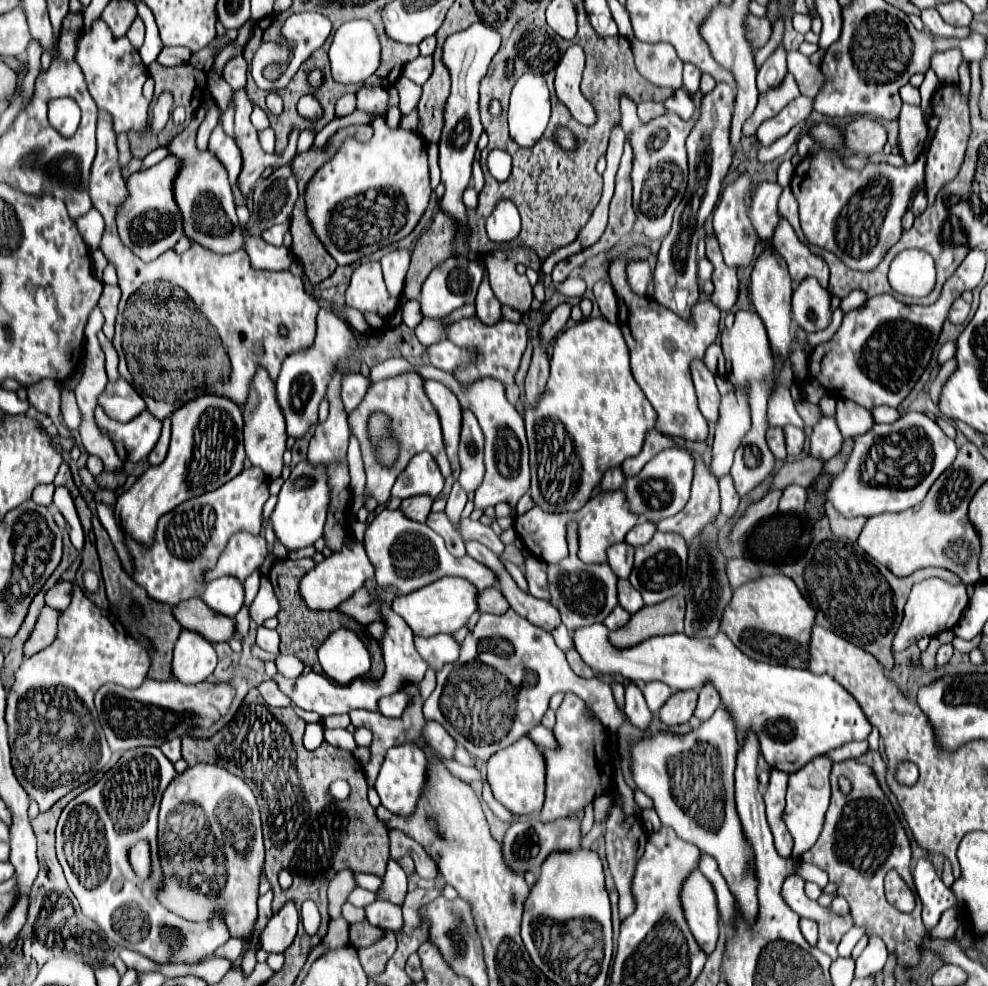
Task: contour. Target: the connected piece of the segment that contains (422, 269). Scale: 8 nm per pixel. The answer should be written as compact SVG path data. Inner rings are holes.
M437 212L433 216L429 230L423 232L419 242L415 244L411 266L405 278L405 290L403 290L407 300L419 298L427 274L451 256L453 236L455 236L455 228L451 224L451 218L443 212Z

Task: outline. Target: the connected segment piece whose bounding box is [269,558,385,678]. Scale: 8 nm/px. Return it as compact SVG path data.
M301 558L301 560L275 560L271 570L269 570L269 580L275 588L275 594L277 594L277 600L279 600L279 614L277 614L277 620L279 620L279 626L277 626L277 632L281 636L281 654L293 654L297 658L301 658L301 662L306 666L313 668L314 672L323 674L323 670L317 662L317 646L323 643L323 640L337 630L337 624L339 626L347 626L351 630L355 630L359 636L367 638L365 644L371 652L371 660L373 660L373 666L369 670L369 678L381 678L383 672L385 672L385 664L383 664L383 652L381 652L381 646L375 638L371 638L371 634L367 634L367 628L363 624L357 624L353 622L353 618L347 618L343 616L343 612L339 612L337 608L335 610L323 610L323 612L317 612L317 610L307 610L307 606L303 606L303 598L299 598L299 578L303 578L303 574L307 574L307 570L313 570L315 568L315 560L311 558Z

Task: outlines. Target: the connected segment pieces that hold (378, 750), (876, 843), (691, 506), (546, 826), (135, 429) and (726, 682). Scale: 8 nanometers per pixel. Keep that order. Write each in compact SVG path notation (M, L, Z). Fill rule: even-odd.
M404 686L404 692L413 696L409 708L401 718L385 718L381 714L369 712L369 710L351 710L349 718L353 726L365 726L373 732L373 744L371 744L371 762L365 766L365 774L373 776L379 772L383 764L383 756L389 748L413 742L421 738L421 730L425 726L425 718L421 716L421 696L415 686Z
M845 760L845 762L839 762L839 764L833 764L833 768L831 768L831 790L833 790L833 794L831 794L831 804L829 804L829 810L827 810L827 814L825 814L825 824L823 824L823 830L821 830L821 834L819 834L819 840L817 840L817 842L815 842L815 846L811 846L811 850L807 850L807 854L805 854L805 856L803 856L803 858L805 858L805 862L811 862L811 864L815 864L815 866L819 866L819 868L821 868L821 870L825 870L825 872L827 872L827 874L829 874L829 880L831 880L831 882L841 882L841 896L843 896L843 898L845 898L845 900L847 900L847 902L849 902L849 906L851 906L851 914L853 914L853 920L855 920L855 926L865 926L865 928L867 928L867 934L869 934L869 936L871 936L871 934L875 934L875 936L881 936L881 938L883 938L883 942L885 942L885 944L887 944L887 950L889 950L889 952L897 952L897 958L899 958L899 964L903 964L903 966L915 966L915 964L917 964L917 962L919 962L919 954L921 954L921 950L923 950L923 948L921 948L921 946L923 946L923 940L925 940L925 938L927 938L927 936L933 936L933 938L953 938L953 936L955 936L955 932L957 932L957 928L959 928L958 908L956 906L954 906L953 908L949 908L949 910L946 910L942 914L941 922L939 922L939 926L937 926L937 930L933 930L933 932L931 932L931 934L929 934L929 932L927 932L927 930L925 930L925 926L923 926L922 916L921 916L922 902L916 894L915 886L913 886L913 876L911 876L911 870L909 870L909 866L911 866L911 842L909 842L909 836L907 836L907 832L905 832L905 828L903 828L903 824L901 824L901 822L899 822L899 816L897 816L897 812L895 812L895 808L893 808L893 804L891 804L891 802L889 802L889 798L887 798L887 796L885 796L885 792L883 792L883 790L881 790L881 786L879 786L879 780L877 780L877 778L875 778L875 774L873 774L873 770L871 770L871 768L869 768L869 766L867 766L867 764L861 764L861 762L857 762L857 760ZM839 776L847 776L847 778L849 778L849 780L851 780L851 782L853 782L853 792L851 792L851 794L847 794L847 796L845 796L845 794L841 794L841 790L839 790L839 786L837 786L837 778L839 778ZM891 868L895 868L895 870L897 870L897 872L899 872L899 874L901 874L901 876L903 876L903 880L905 880L905 882L907 882L907 884L909 884L909 888L911 888L914 895L916 895L915 896L916 897L915 910L913 910L913 912L911 912L911 914L905 914L905 912L899 912L899 910L895 910L895 906L891 906L891 904L889 904L889 902L887 902L887 898L885 898L885 892L883 892L883 878L885 878L885 874L887 874L887 872L889 872L889 870L891 870Z
M695 456L695 478L687 508L677 514L677 522L663 522L663 532L677 532L685 540L691 540L701 526L719 514L719 484L709 474L703 460Z
M523 816L507 830L503 842L503 856L515 872L525 874L527 870L539 872L539 866L553 850L577 850L579 846L581 846L581 820L577 816L559 818L555 822L541 822L537 816Z
M97 406L95 420L99 422L99 426L113 432L115 450L121 456L121 460L127 460L127 462L145 460L155 448L161 434L161 420L157 420L151 412L143 412L131 422L121 424L109 418L101 406Z
M595 624L595 626L579 628L573 634L573 640L575 640L575 648L581 654L581 658L597 674L605 674L605 676L607 674L609 676L621 674L623 678L643 680L643 682L661 680L667 686L671 686L673 690L689 690L689 688L699 690L705 682L715 684L715 688L721 694L723 706L733 714L733 718L737 722L739 744L741 744L741 734L745 730L755 730L759 736L761 754L765 756L765 760L771 764L771 768L783 770L787 774L803 768L815 756L821 756L821 754L825 754L833 748L839 748L847 742L853 742L853 740L867 740L867 736L871 734L871 724L869 724L867 716L863 716L861 706L831 676L813 674L809 670L799 670L799 668L791 668L791 666L773 666L773 664L757 662L757 660L745 656L741 650L737 650L735 644L723 632L719 632L715 638L701 638L701 640L689 638L685 634L655 636L655 638L649 638L647 642L637 644L637 646L619 650L619 648L611 646L609 630L603 624Z

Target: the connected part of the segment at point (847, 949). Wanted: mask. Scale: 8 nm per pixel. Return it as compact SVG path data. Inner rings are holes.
M853 927L849 930L839 943L839 956L844 958L850 957L854 946L864 935L865 931L862 928Z

